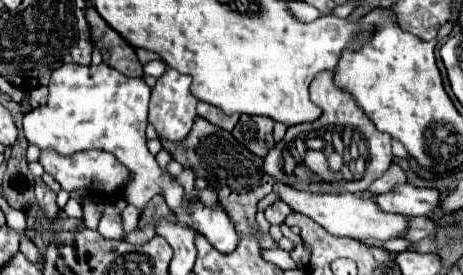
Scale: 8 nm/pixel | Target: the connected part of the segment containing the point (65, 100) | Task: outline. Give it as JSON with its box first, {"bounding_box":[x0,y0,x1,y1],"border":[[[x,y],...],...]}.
{"bounding_box":[23,64,239,254],"border":[[[63,64],[51,74],[49,102],[25,114],[23,132],[29,144],[37,144],[41,150],[53,148],[63,156],[91,148],[115,154],[117,160],[133,174],[133,180],[125,190],[125,200],[129,204],[141,210],[153,196],[161,194],[181,224],[187,224],[197,234],[205,236],[209,244],[221,254],[233,252],[237,248],[239,234],[235,230],[235,222],[227,216],[227,212],[219,206],[209,208],[201,200],[187,198],[183,186],[177,184],[177,180],[169,172],[163,172],[155,156],[147,150],[145,126],[149,96],[151,88],[143,78],[127,78],[113,68],[107,68],[105,64]]]}

